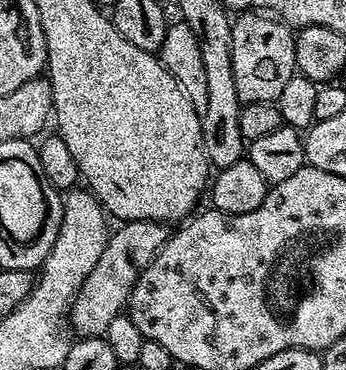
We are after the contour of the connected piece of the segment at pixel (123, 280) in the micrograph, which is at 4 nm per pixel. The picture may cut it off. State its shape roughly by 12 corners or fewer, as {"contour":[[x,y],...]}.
{"contour":[[129,220],[71,305],[80,337],[106,337],[137,278],[167,241],[158,220]]}

